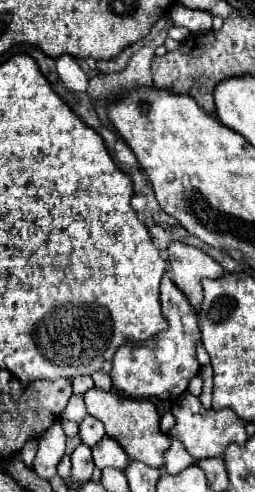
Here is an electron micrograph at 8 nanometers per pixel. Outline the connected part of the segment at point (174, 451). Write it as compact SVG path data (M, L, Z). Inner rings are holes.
M172 440L172 446L170 446L170 450L166 452L164 472L176 474L176 472L182 472L184 468L188 468L188 466L192 466L192 464L196 464L196 462L198 462L198 460L186 452L186 448L182 446L182 442ZM170 460L172 460L172 462L170 462Z

